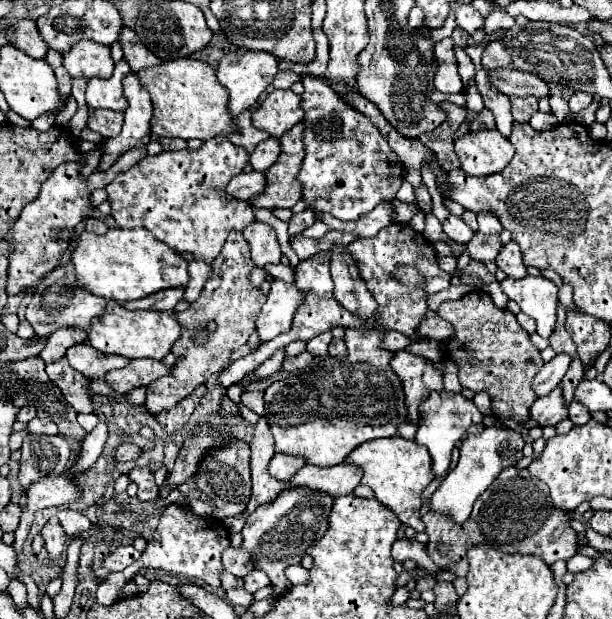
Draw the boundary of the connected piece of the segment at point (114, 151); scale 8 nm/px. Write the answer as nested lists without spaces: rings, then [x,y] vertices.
[[[130,71],[124,77],[124,97],[128,99],[128,109],[124,111],[124,127],[122,133],[114,139],[108,139],[104,145],[100,171],[106,171],[110,165],[114,165],[120,155],[124,155],[128,149],[142,147],[150,141],[150,119],[152,119],[152,101],[148,91],[140,85],[136,79],[136,73]]]

